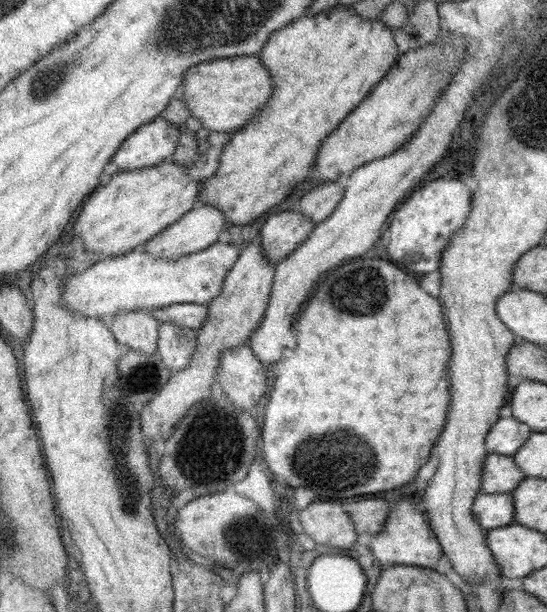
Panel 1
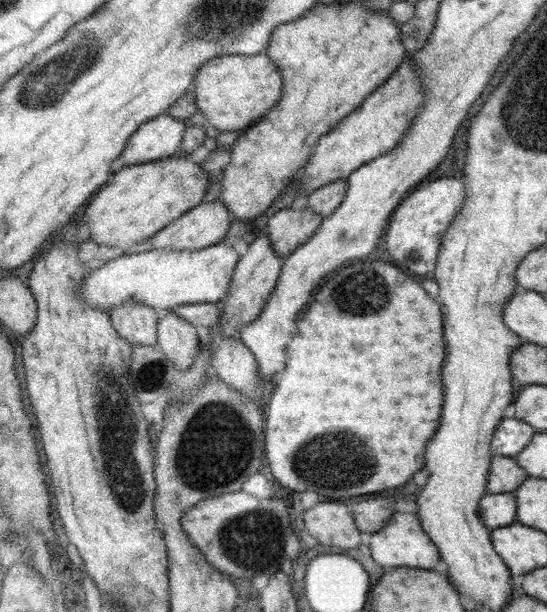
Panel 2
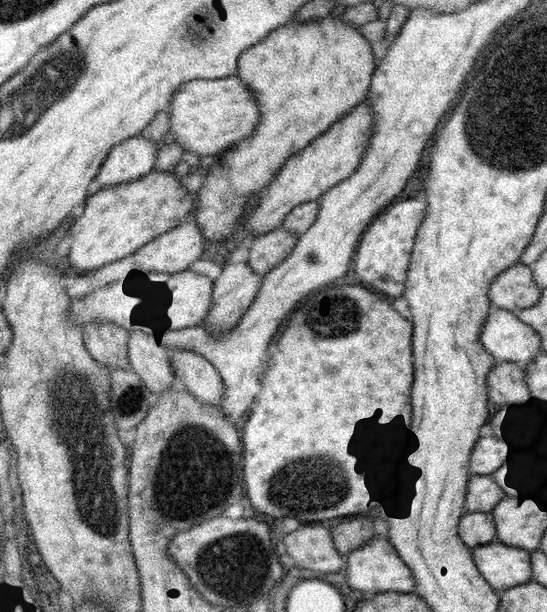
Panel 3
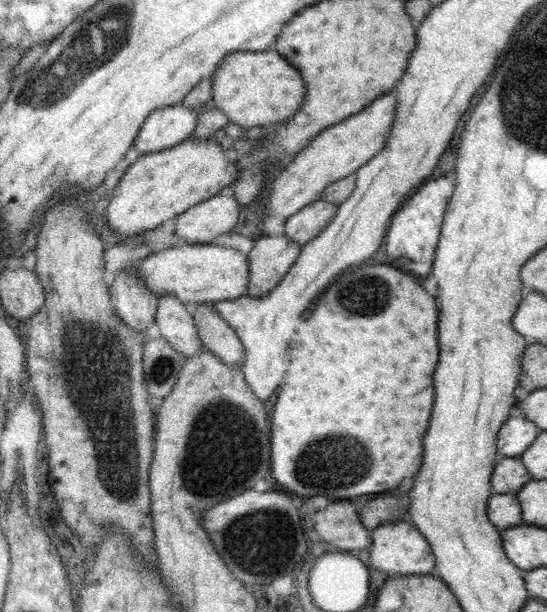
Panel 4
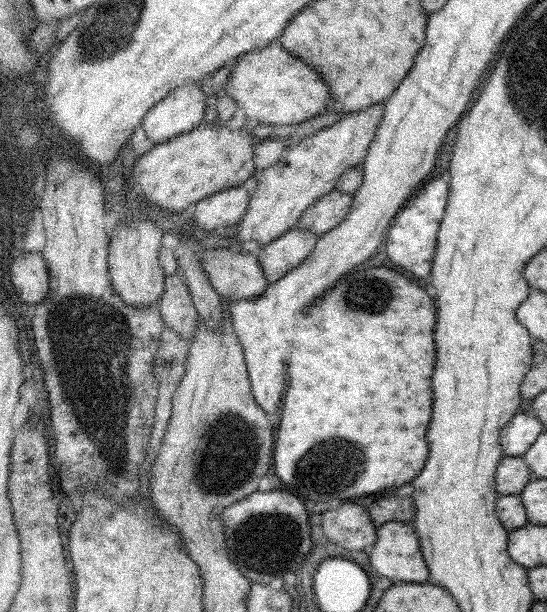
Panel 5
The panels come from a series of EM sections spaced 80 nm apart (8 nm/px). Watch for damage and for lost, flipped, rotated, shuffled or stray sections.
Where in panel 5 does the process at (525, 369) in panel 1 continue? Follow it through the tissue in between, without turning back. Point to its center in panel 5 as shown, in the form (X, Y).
(546, 372)

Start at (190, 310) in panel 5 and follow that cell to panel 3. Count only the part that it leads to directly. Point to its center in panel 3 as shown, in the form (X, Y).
(151, 361)

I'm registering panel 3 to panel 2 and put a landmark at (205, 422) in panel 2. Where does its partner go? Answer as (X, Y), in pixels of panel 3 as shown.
(179, 448)

